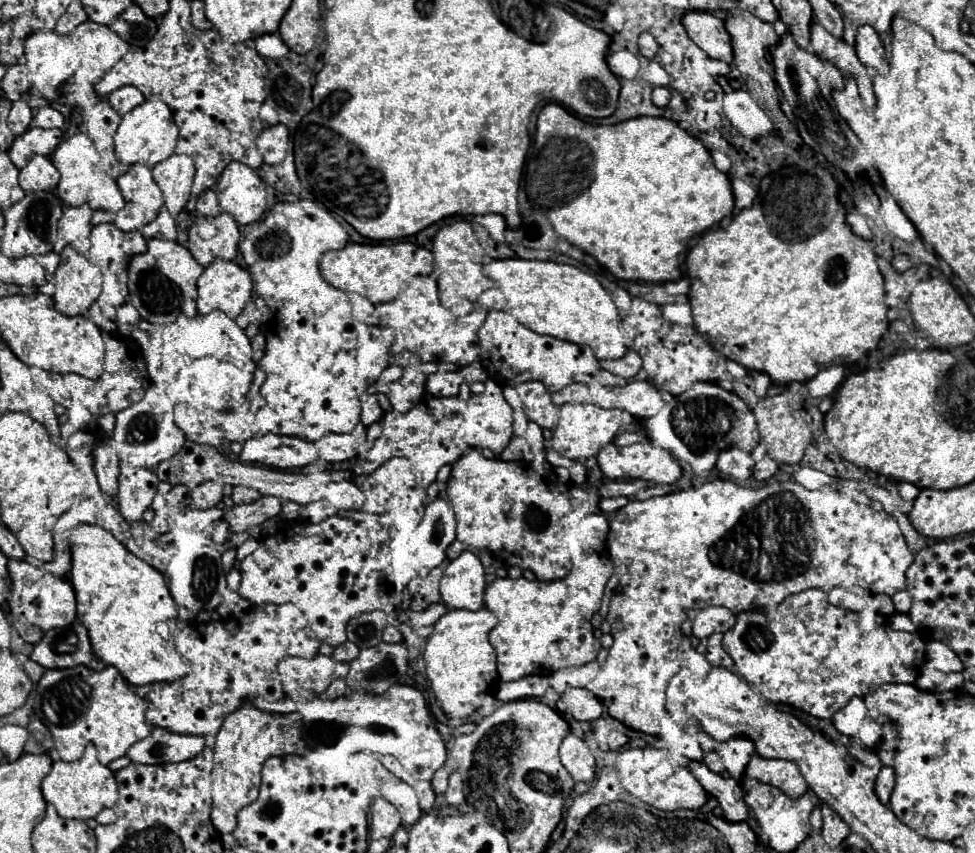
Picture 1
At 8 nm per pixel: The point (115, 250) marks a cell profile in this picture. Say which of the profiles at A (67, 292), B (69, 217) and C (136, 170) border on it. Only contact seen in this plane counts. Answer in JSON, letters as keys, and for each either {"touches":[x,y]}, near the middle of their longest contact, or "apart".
{"A":{"touches":[99,271]},"B":{"touches":[90,239]},"C":{"touches":[124,229]}}

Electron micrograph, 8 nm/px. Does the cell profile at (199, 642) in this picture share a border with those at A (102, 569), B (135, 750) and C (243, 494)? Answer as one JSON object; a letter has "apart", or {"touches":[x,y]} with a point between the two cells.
{"A":{"touches":[177,653]},"B":{"touches":[182,733]},"C":"apart"}

